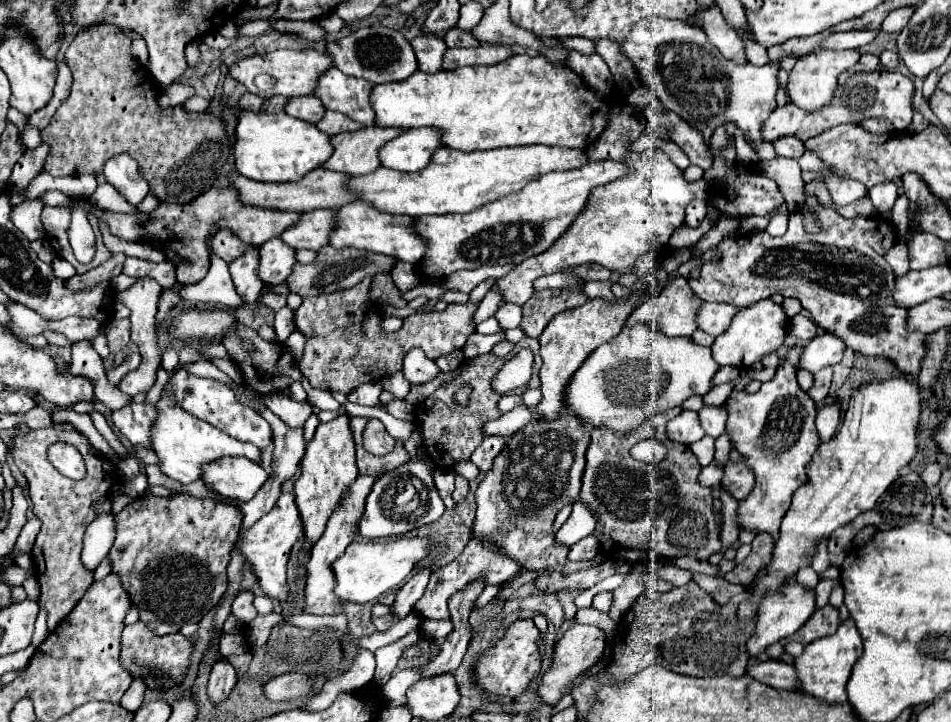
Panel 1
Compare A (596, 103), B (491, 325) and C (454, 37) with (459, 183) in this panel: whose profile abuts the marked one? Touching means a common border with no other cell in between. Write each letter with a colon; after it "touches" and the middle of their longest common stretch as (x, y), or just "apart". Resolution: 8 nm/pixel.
A: touches (515, 146)
B: apart
C: apart

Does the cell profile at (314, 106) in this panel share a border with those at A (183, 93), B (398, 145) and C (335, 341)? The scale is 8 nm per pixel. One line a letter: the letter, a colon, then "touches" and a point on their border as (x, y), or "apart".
A: apart
B: apart
C: apart

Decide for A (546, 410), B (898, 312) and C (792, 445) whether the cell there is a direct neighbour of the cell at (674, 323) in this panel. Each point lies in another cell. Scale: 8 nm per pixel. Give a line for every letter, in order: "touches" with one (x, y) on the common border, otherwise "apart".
A: touches (632, 310)
B: touches (694, 292)
C: apart

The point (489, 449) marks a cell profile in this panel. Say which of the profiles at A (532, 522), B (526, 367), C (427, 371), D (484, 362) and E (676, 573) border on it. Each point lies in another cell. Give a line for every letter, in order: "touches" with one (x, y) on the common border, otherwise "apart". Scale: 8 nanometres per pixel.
A: touches (497, 455)
B: apart
C: apart
D: touches (476, 448)
E: apart

